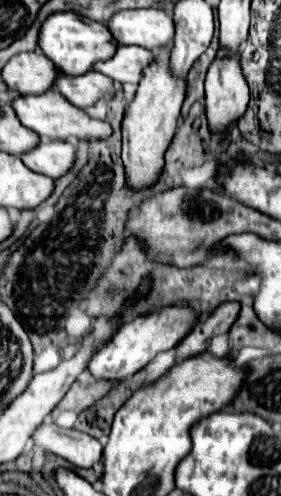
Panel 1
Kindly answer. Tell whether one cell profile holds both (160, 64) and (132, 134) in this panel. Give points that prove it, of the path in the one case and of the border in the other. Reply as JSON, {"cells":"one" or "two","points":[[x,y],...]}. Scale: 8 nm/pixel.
{"cells":"one","points":[[152,111]]}

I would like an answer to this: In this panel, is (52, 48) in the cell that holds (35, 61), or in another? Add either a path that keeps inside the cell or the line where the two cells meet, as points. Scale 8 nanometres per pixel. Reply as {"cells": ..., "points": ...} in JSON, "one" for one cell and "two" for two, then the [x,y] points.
{"cells":"two","points":[[38,47],[55,65],[58,73]]}

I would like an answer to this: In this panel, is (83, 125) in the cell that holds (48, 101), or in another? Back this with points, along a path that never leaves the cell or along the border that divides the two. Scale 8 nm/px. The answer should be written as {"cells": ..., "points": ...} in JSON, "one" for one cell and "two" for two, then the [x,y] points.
{"cells":"one","points":[[83,124]]}

